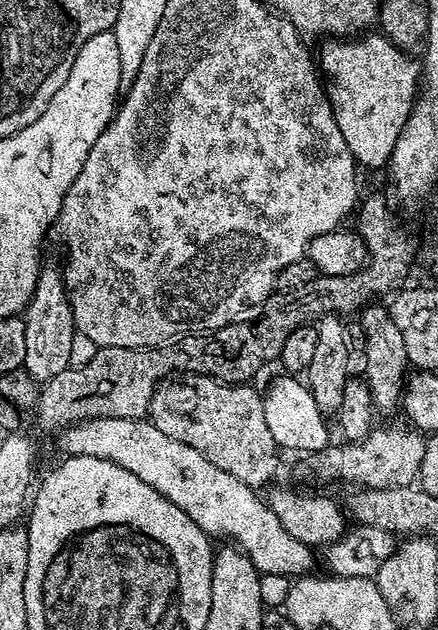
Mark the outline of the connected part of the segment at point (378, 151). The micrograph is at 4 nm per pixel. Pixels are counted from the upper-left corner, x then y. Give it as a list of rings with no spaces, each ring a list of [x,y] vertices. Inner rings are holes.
[[[368,32],[351,40],[328,40],[318,50],[318,70],[326,83],[328,103],[332,106],[342,132],[342,140],[361,166],[376,170],[389,165],[398,136],[412,115],[416,95],[422,85],[422,66],[407,50],[400,50],[379,32]]]

